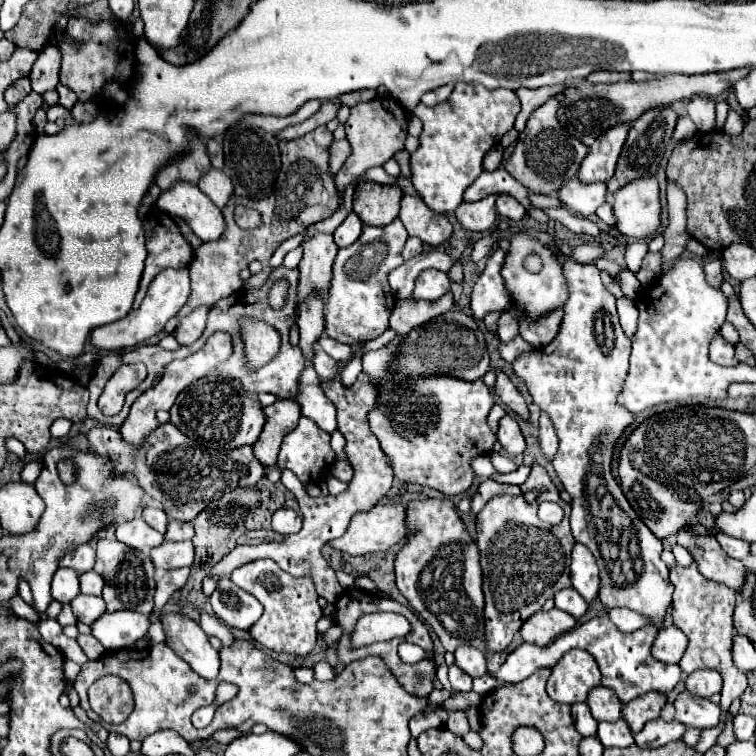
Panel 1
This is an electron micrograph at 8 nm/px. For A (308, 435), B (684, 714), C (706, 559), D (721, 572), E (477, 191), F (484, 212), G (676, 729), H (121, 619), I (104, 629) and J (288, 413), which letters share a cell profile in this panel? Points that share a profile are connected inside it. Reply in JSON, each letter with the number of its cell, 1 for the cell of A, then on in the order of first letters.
{"A":1,"B":2,"C":3,"D":3,"E":4,"F":5,"G":6,"H":7,"I":7,"J":8}

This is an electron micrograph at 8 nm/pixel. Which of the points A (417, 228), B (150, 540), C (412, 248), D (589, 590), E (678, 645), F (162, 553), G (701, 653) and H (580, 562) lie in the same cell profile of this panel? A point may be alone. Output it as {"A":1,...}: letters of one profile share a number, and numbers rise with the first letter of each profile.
{"A":1,"B":2,"C":3,"D":4,"E":5,"F":6,"G":7,"H":4}

